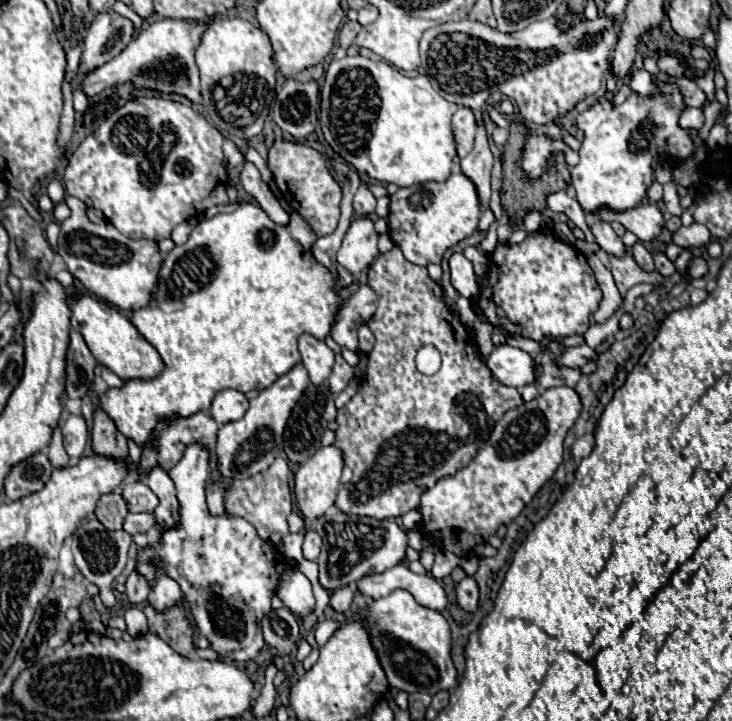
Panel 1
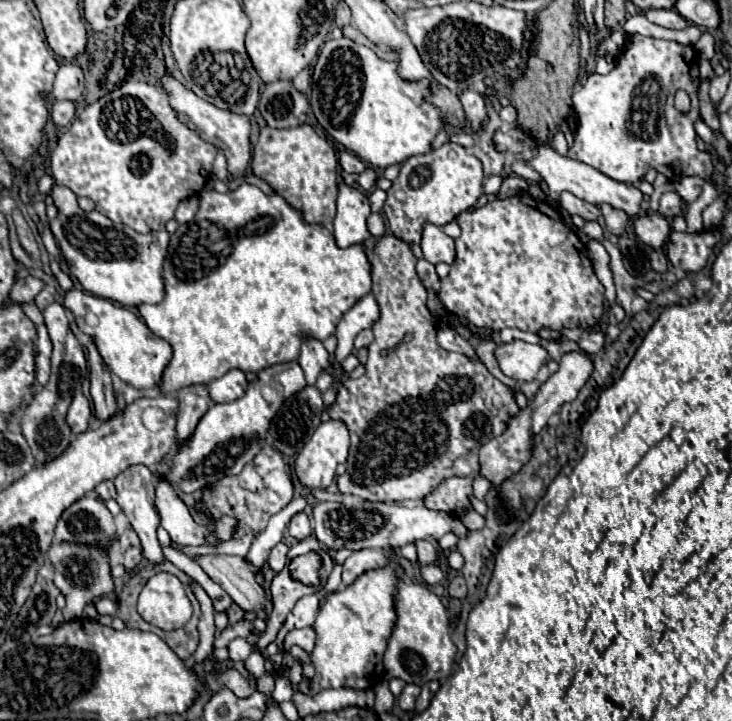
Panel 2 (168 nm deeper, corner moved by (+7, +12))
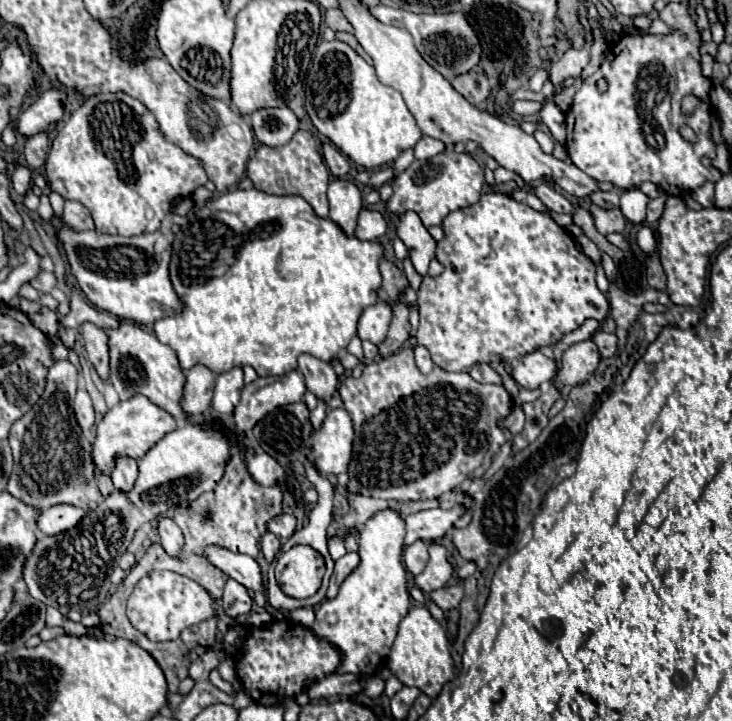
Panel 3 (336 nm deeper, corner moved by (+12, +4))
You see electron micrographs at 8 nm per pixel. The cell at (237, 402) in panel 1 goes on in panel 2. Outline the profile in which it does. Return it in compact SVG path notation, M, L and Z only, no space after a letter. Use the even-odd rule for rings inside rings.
M231 370L207 384L211 402L233 402L245 394L247 380L241 370Z

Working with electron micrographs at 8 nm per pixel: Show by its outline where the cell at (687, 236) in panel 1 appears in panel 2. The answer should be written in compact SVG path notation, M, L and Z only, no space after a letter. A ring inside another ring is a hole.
M651 214L651 216L639 216L635 218L635 232L637 236L651 248L663 248L671 234L671 226L667 218L661 214Z

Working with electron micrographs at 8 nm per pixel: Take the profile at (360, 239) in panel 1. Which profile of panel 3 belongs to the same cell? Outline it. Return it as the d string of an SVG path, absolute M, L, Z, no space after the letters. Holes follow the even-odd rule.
M336 178L328 186L330 220L334 220L348 236L354 234L358 212L362 210L362 192L352 180Z

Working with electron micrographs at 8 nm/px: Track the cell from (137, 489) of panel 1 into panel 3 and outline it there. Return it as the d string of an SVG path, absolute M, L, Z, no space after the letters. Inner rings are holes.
M118 456L114 462L114 470L112 470L114 488L128 492L128 488L132 488L132 484L136 482L136 476L138 476L136 460L130 456Z

